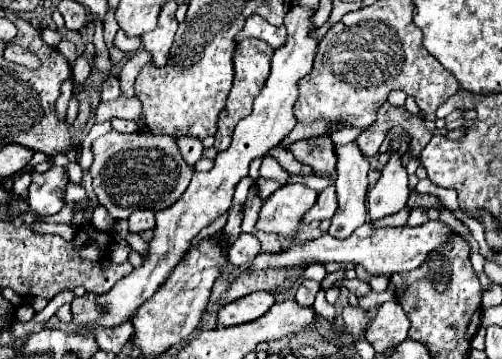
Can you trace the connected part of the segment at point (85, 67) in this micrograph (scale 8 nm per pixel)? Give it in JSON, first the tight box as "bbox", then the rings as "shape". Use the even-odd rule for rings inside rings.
{"bbox":[72,55,90,83],"shape":[[[78,55],[76,57],[76,61],[74,61],[74,67],[72,67],[72,71],[74,71],[74,79],[78,81],[78,83],[84,83],[86,81],[86,77],[88,77],[88,73],[90,73],[90,63],[88,63],[88,59],[84,57],[84,55]]]}

